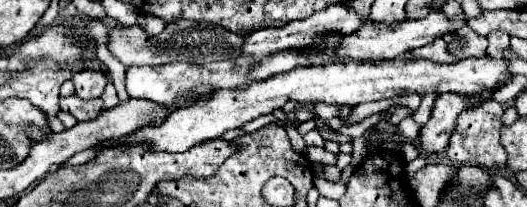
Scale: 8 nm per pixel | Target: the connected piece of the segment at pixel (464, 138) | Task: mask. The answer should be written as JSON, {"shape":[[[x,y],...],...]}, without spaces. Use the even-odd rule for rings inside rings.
{"shape":[[[488,101],[460,113],[456,121],[456,129],[450,135],[450,143],[446,147],[448,159],[454,163],[474,163],[476,167],[482,169],[502,169],[506,165],[506,151],[500,145],[502,115],[504,115],[504,107],[496,101]]]}

